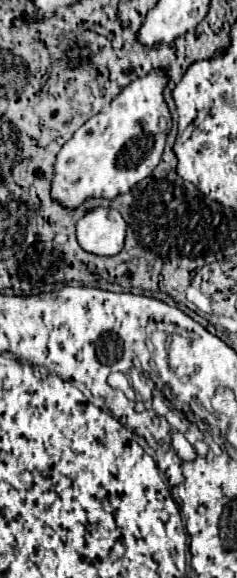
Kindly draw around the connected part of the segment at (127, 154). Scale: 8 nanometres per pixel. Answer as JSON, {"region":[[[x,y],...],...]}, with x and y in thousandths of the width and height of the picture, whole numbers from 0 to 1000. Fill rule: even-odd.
{"region":[[[650,119],[624,130],[523,151],[447,192],[380,202],[295,244],[270,247],[236,272],[219,341],[278,355],[329,358],[371,341],[481,344],[616,310],[675,282],[700,237],[726,223],[726,199],[692,175],[709,119]]]}

